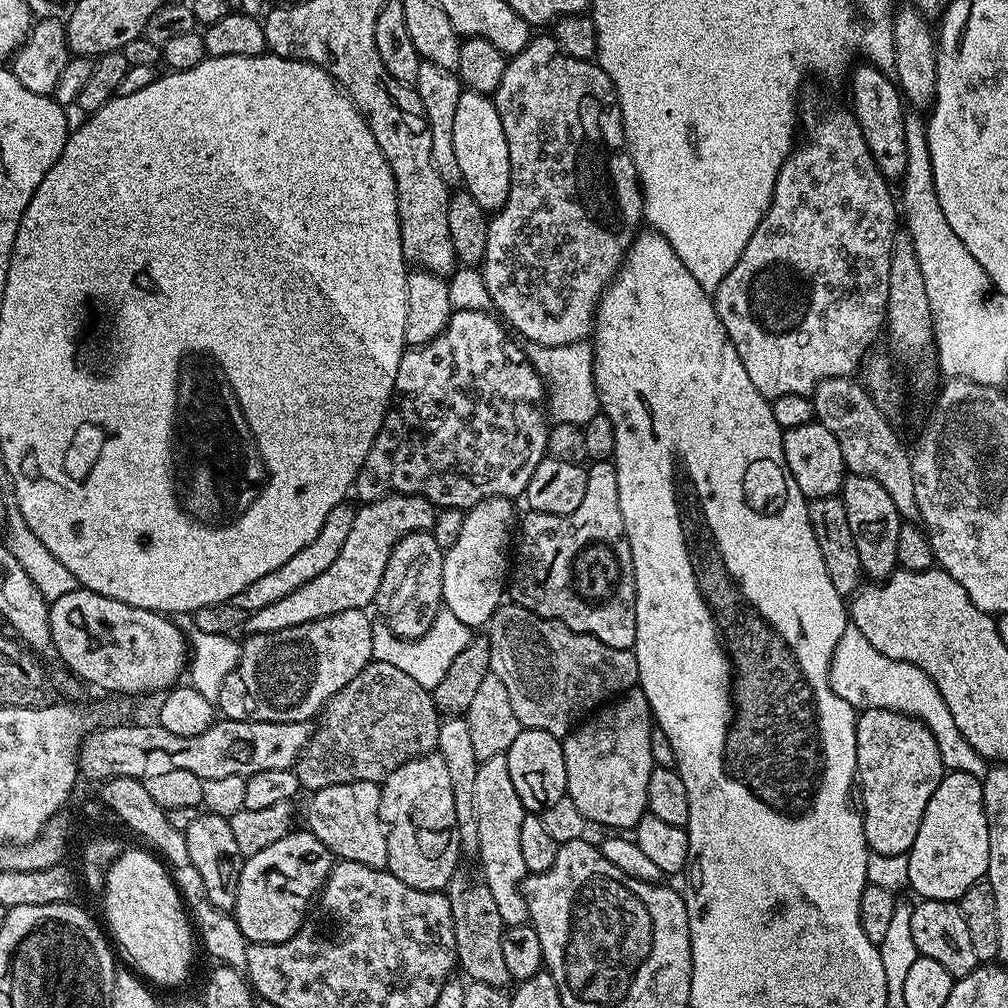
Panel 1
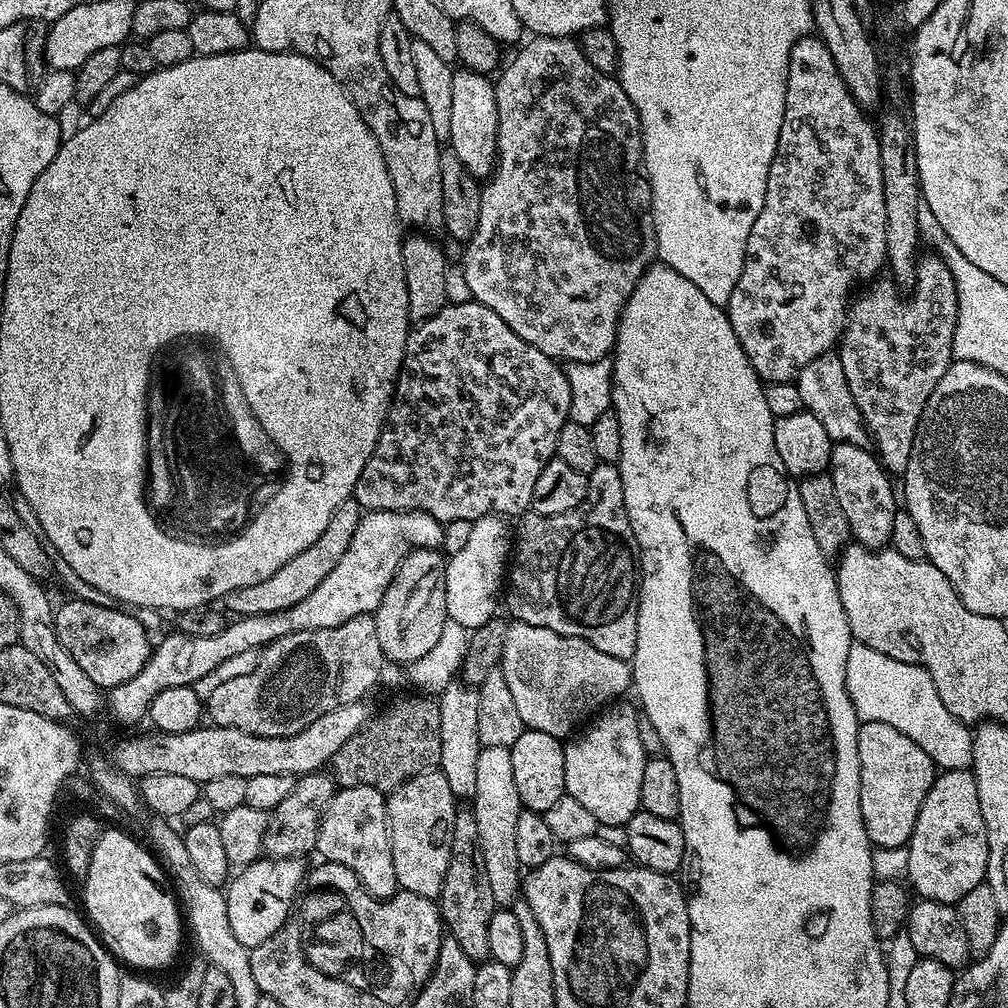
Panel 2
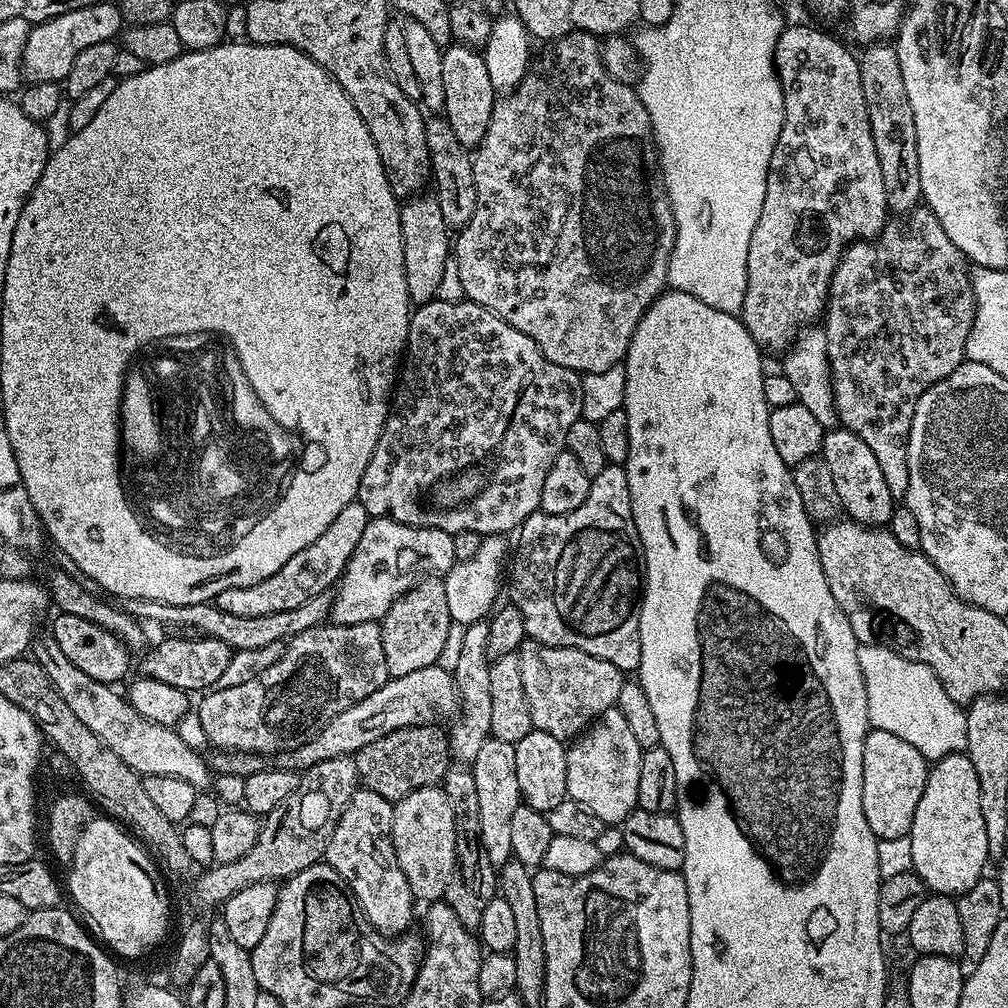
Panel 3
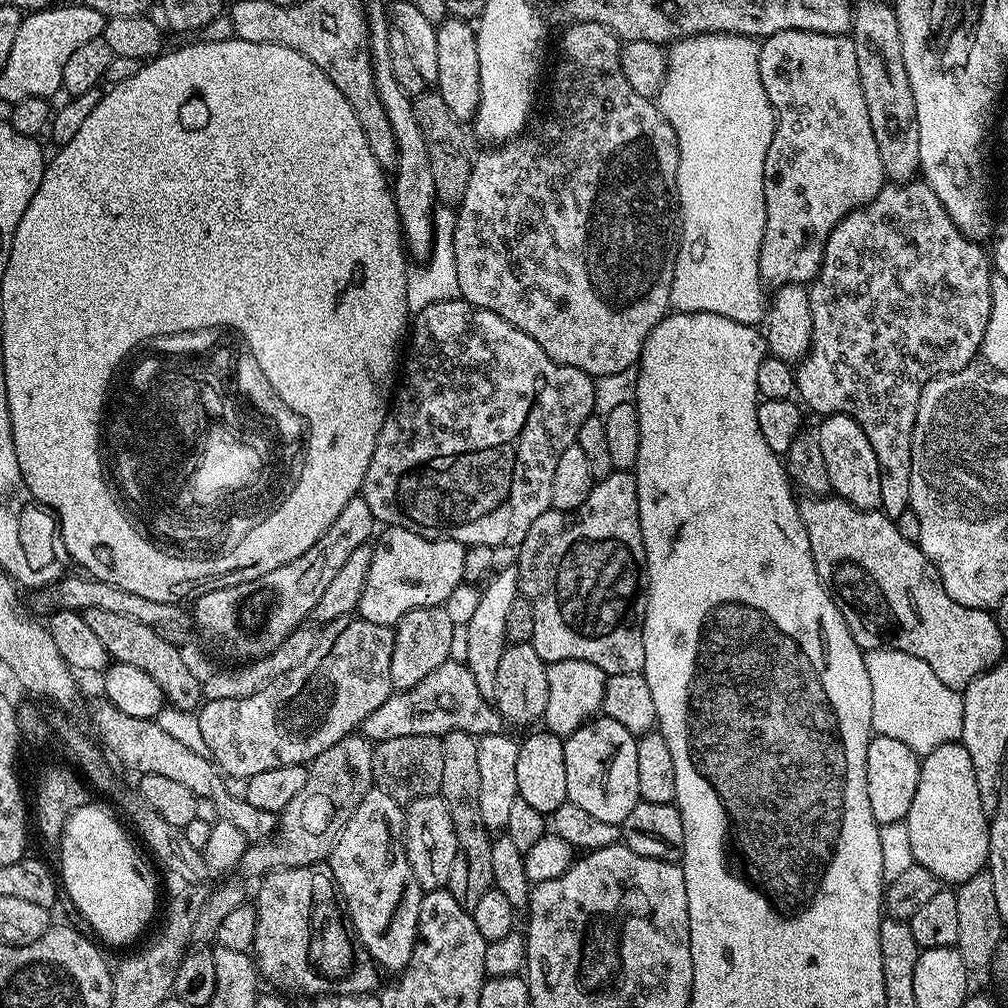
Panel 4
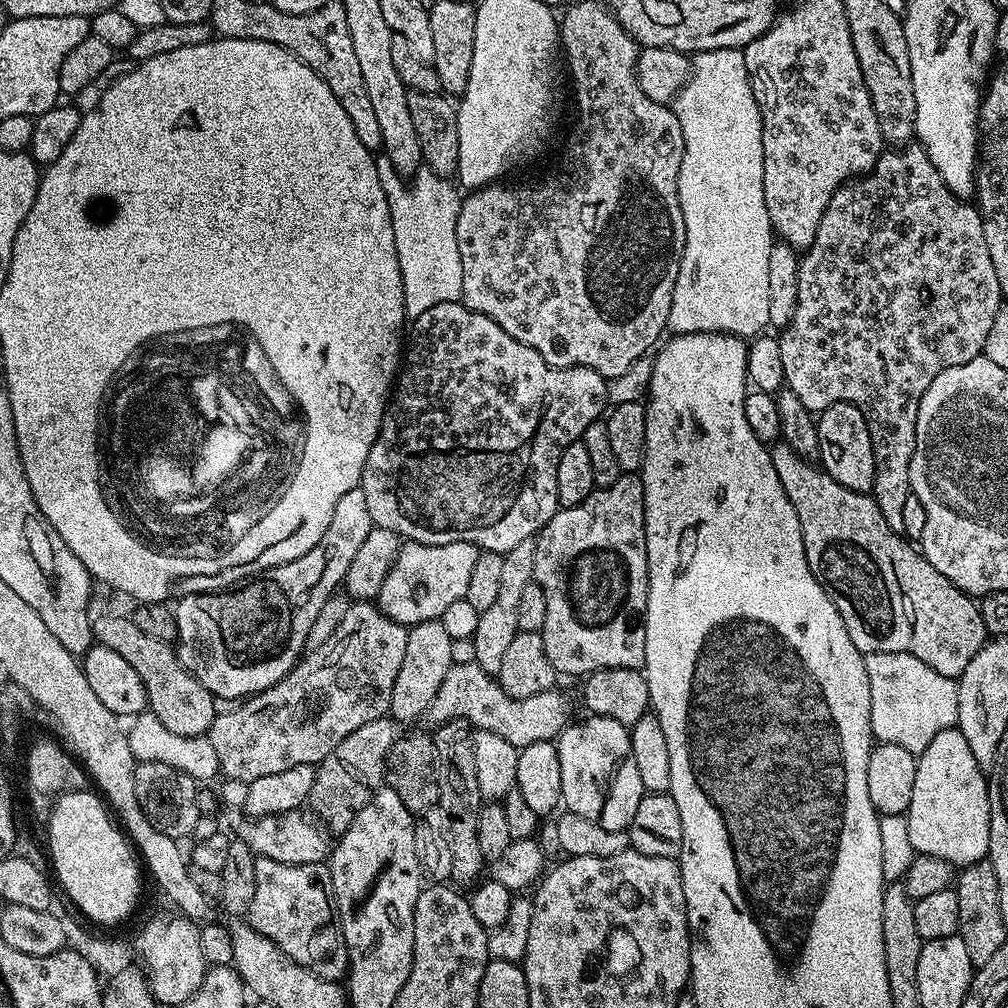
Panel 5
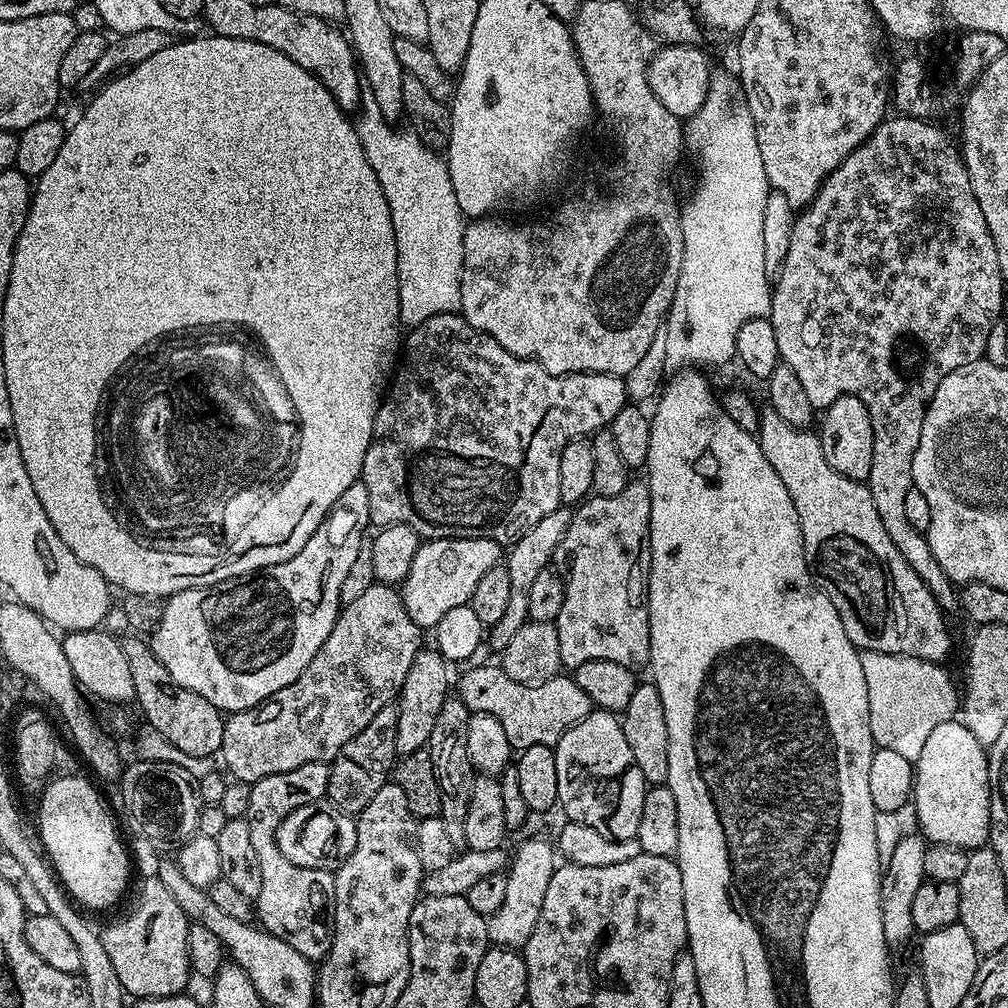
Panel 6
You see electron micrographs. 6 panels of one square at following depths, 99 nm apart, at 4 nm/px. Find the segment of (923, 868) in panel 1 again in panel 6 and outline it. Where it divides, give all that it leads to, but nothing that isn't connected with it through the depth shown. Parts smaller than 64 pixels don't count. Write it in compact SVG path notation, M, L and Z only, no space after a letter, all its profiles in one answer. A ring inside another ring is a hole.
M959 719L942 722L926 738L922 754L914 762L914 807L919 835L928 844L945 844L971 850L983 848L990 840L990 778L988 777L988 754L985 748L970 734Z

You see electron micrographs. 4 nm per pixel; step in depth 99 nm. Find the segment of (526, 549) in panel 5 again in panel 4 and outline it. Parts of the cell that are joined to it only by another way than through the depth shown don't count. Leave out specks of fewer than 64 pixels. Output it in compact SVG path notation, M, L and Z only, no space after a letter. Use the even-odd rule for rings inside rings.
M515 566L502 568L483 585L474 615L471 616L470 622L464 625L466 658L463 663L468 665L470 674L474 674L474 682L478 682L478 690L482 690L485 698L491 701L495 701L496 698L494 685L498 682L498 665L508 644L506 618L510 615L510 605L513 604L514 598L520 595L518 570Z

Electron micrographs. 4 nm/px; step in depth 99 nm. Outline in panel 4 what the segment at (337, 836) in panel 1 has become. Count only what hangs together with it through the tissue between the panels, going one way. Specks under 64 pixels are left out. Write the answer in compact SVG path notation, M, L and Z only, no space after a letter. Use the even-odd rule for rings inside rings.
M373 787L358 802L358 810L346 822L332 855L326 863L332 870L332 880L340 890L342 903L346 909L347 919L352 925L355 939L359 947L366 951L367 959L379 966L385 973L399 974L410 962L410 954L416 945L416 927L418 926L418 910L422 889L418 878L414 878L414 870L410 870L410 862L404 849L404 814L405 809L390 794L381 788Z

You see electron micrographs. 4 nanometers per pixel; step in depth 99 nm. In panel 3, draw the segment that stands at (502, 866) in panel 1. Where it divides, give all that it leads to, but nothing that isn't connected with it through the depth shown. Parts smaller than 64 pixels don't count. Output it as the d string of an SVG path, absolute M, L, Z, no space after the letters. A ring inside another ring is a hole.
M489 738L482 742L482 751L470 765L474 774L474 782L478 785L478 826L482 850L486 850L486 858L498 870L512 859L510 850L510 817L521 804L518 790L518 769L516 769L514 750L516 746L510 742L502 742Z

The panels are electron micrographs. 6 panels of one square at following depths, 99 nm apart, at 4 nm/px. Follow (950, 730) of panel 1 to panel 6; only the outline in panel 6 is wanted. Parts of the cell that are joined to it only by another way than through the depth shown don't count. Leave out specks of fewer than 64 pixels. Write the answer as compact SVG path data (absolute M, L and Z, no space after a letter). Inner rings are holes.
M860 652L862 674L866 674L866 694L870 698L870 730L872 742L876 748L894 750L902 758L913 762L922 754L926 738L942 722L953 719L958 712L958 688L952 685L948 672L939 663L931 660L919 660L913 656L886 654L885 652Z

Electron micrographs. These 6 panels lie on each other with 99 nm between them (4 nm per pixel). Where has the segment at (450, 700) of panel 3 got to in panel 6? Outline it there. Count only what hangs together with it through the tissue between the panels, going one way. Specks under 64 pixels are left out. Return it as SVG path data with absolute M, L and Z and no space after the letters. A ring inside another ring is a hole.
M489 662L477 669L461 671L458 698L469 712L490 714L502 722L506 738L513 750L523 750L535 744L554 746L582 718L589 716L594 705L585 692L578 687L571 675L561 674L541 684L514 682L499 663Z

